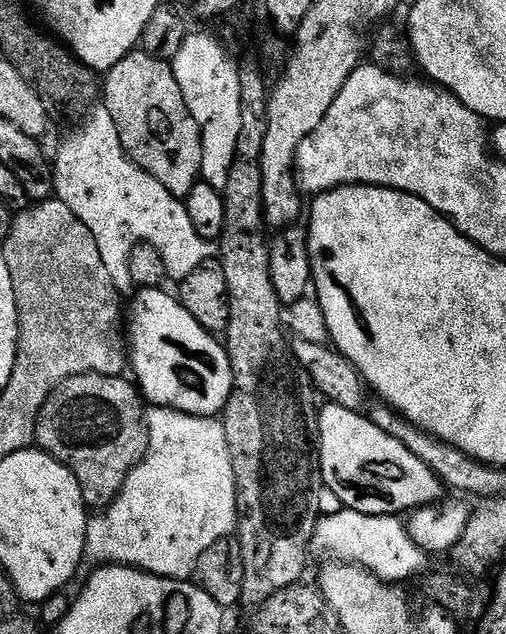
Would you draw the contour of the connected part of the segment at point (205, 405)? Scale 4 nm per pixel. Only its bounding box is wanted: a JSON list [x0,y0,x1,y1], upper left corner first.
[126,289,236,419]

